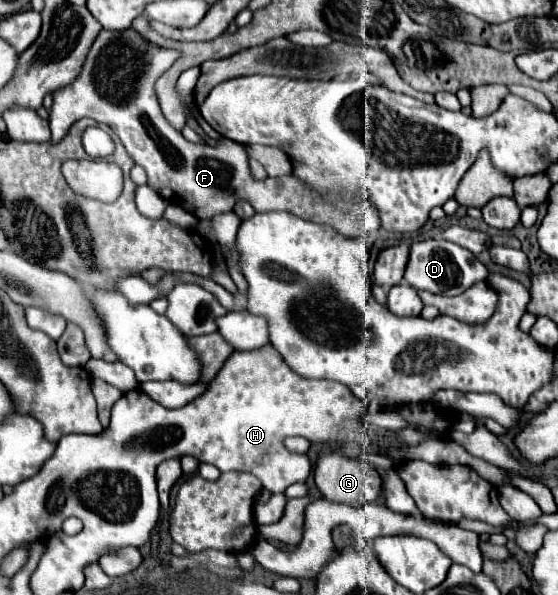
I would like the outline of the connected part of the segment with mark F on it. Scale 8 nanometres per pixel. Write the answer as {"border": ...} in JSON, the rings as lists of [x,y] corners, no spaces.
{"border":[[[131,28],[127,32],[103,32],[101,30],[99,38],[95,40],[95,44],[85,60],[81,74],[75,78],[73,84],[69,84],[67,88],[61,88],[61,92],[53,94],[53,106],[51,106],[51,116],[49,116],[49,128],[51,128],[49,142],[57,144],[61,140],[61,132],[69,130],[73,122],[77,122],[81,118],[95,118],[99,124],[107,124],[119,136],[121,144],[125,146],[127,154],[135,160],[135,164],[145,168],[149,188],[153,188],[161,198],[169,200],[169,204],[175,204],[175,206],[181,206],[183,210],[189,210],[201,222],[213,220],[217,214],[231,212],[239,200],[245,200],[259,214],[273,212],[273,210],[275,212],[291,212],[303,220],[325,224],[345,238],[361,236],[361,228],[349,216],[341,214],[333,206],[319,200],[319,196],[315,196],[311,190],[307,190],[301,182],[297,182],[295,176],[289,174],[287,178],[279,178],[279,180],[277,178],[267,178],[267,180],[253,178],[243,144],[235,144],[233,140],[227,140],[227,138],[223,138],[219,142],[219,146],[191,144],[181,136],[181,132],[175,132],[167,124],[167,120],[163,120],[163,114],[159,112],[159,104],[157,104],[155,92],[153,92],[153,82],[157,80],[157,76],[161,76],[161,72],[165,72],[175,62],[177,56],[179,54],[175,50],[161,50],[161,48],[147,44]]]}

